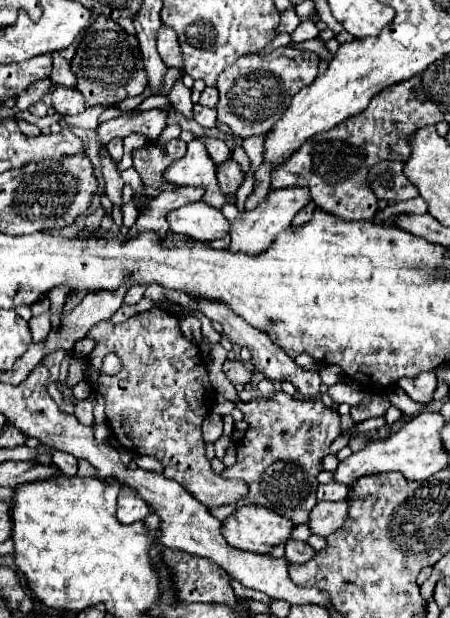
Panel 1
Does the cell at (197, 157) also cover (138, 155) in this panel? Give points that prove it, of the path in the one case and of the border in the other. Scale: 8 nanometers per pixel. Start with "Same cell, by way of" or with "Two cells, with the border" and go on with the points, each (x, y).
Two cells, with the border (168, 182), (168, 180), (165, 178), (165, 172), (168, 171), (170, 165), (173, 165), (175, 162), (181, 160), (183, 156), (185, 156), (186, 143)

